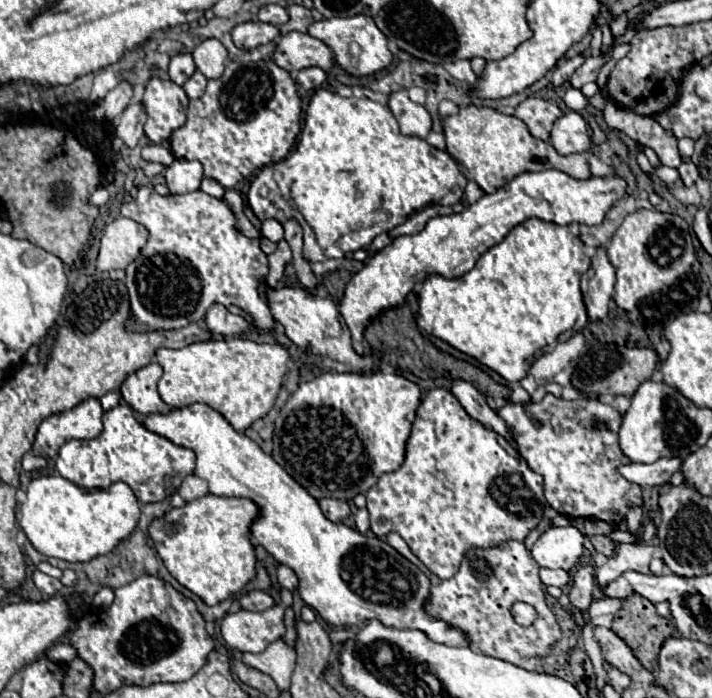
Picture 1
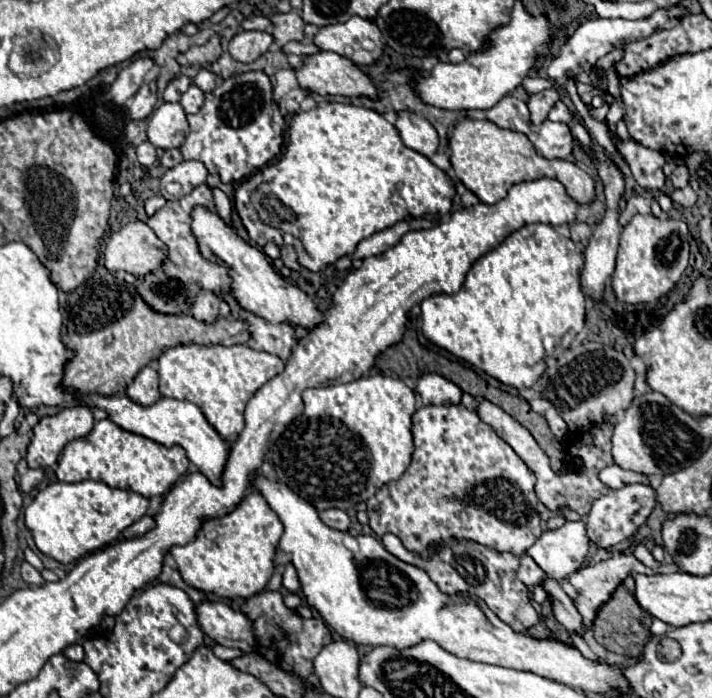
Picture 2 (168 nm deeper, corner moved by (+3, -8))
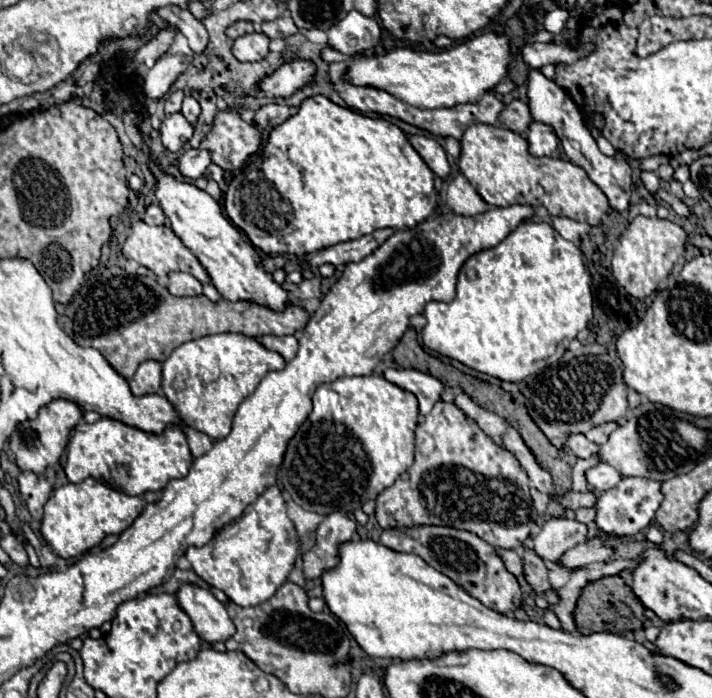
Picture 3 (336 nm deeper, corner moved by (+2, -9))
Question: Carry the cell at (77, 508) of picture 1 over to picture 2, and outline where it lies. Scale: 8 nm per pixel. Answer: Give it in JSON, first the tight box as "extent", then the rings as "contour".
{"extent":[25,481,149,565],"contour":[[[57,481],[41,489],[33,503],[25,509],[25,525],[33,533],[41,553],[67,565],[113,543],[125,527],[133,525],[147,513],[147,507],[149,499],[133,491],[111,489],[97,481]]]}

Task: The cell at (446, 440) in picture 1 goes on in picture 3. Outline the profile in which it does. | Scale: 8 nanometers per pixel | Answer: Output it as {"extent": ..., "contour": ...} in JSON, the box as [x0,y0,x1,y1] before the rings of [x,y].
{"extent":[376,402,532,550],"contour":[[[438,402],[432,412],[428,416],[424,416],[422,422],[418,422],[416,430],[416,458],[414,458],[414,464],[394,482],[392,488],[386,488],[384,492],[380,492],[380,496],[376,498],[376,520],[382,528],[418,528],[418,526],[452,526],[452,528],[458,528],[458,530],[468,530],[476,536],[480,536],[482,540],[486,540],[488,544],[496,546],[496,548],[504,548],[504,550],[514,550],[514,548],[520,548],[524,544],[524,540],[530,536],[530,530],[532,530],[532,498],[530,498],[530,488],[528,488],[528,476],[524,472],[524,468],[520,466],[520,462],[516,460],[516,456],[512,456],[512,452],[500,448],[478,424],[476,420],[468,418],[456,404],[448,404],[448,402]]]}

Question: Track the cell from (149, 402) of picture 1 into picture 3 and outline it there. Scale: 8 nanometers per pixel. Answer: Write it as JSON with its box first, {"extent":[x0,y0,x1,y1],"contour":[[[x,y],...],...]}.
{"extent":[128,360,162,396],"contour":[[[148,360],[140,364],[136,374],[128,380],[130,390],[134,396],[146,396],[146,394],[158,394],[162,384],[162,366],[156,360]]]}

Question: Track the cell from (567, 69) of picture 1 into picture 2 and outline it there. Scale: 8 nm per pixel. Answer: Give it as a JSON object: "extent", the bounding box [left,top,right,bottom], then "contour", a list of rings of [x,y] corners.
{"extent":[547,5,687,81],"contour":[[[673,5],[667,9],[657,9],[653,15],[645,17],[645,19],[637,19],[637,21],[629,21],[629,19],[589,19],[585,23],[581,23],[573,35],[569,35],[563,45],[559,47],[559,53],[553,57],[553,61],[547,67],[547,73],[553,81],[565,81],[567,77],[575,77],[583,71],[583,65],[595,65],[595,61],[603,55],[607,55],[613,47],[619,45],[627,45],[639,39],[649,37],[653,31],[657,29],[671,29],[677,25],[679,19],[687,17],[687,9],[681,5]]]}

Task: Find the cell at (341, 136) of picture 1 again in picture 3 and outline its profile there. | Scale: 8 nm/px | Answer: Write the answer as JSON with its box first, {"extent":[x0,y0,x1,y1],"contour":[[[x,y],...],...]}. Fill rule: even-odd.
{"extent":[224,96,438,258],"contour":[[[314,96],[304,100],[292,118],[270,132],[268,142],[256,156],[256,166],[252,156],[242,174],[234,176],[224,198],[224,208],[230,220],[246,232],[258,250],[266,254],[290,254],[300,258],[304,254],[330,248],[338,242],[372,234],[380,228],[402,230],[422,224],[426,218],[436,214],[438,208],[434,178],[434,172],[410,146],[404,132],[396,124],[380,116],[372,118],[356,110],[342,108],[324,96]],[[272,188],[278,192],[278,206],[272,204]],[[284,196],[292,206],[290,210],[284,210]]]}

